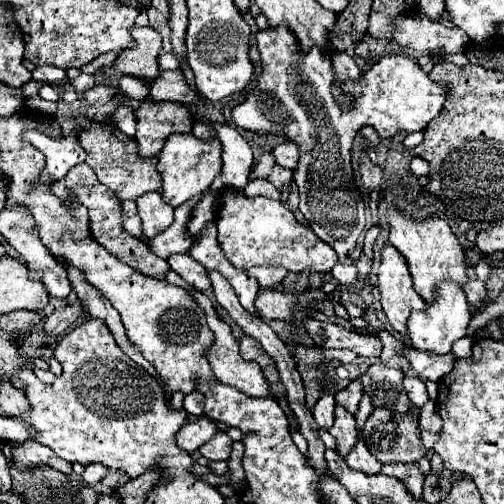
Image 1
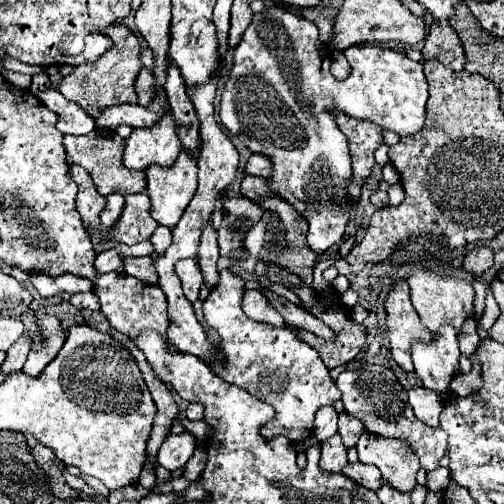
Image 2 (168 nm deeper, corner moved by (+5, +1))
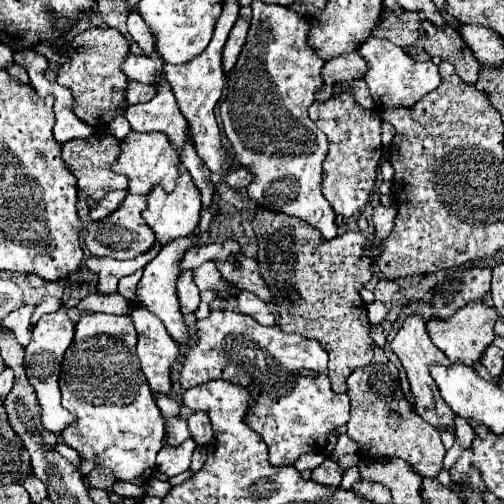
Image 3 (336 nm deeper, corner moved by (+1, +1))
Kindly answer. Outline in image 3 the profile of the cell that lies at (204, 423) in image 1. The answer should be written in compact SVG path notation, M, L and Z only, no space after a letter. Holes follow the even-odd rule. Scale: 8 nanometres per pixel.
M186 439L182 445L178 447L170 447L170 445L164 445L158 453L158 459L156 459L156 467L168 475L168 477L174 477L178 473L184 473L190 469L190 459L192 459L192 453L196 449L196 443L192 439Z

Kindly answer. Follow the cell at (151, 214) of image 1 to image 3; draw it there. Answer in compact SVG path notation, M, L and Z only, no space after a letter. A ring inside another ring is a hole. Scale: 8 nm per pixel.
M132 195L124 199L124 203L106 219L92 221L84 231L84 247L94 257L112 257L112 259L134 259L140 253L146 253L156 237L150 227L146 227L146 221L142 217L142 211L146 209L146 195Z

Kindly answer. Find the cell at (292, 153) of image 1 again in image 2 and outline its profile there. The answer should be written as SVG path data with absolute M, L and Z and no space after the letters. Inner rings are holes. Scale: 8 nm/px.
M252 155L244 167L244 173L246 175L252 175L252 177L270 177L270 159L264 157L264 155Z

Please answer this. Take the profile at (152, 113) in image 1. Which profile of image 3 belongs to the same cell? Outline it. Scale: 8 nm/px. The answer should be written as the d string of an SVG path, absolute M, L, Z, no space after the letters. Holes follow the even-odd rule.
M132 131L122 141L122 151L118 161L112 165L116 173L122 173L130 179L128 193L142 193L146 195L154 185L162 185L166 191L172 191L176 187L176 179L180 175L180 161L178 153L174 151L172 141L166 137L166 133L136 133Z

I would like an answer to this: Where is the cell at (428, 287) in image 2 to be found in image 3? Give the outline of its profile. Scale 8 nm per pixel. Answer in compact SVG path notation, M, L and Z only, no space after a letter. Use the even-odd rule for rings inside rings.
M470 301L468 305L456 309L456 313L448 319L430 319L426 323L426 329L432 343L440 351L444 351L450 361L464 361L466 365L472 365L482 357L486 347L492 343L496 319L498 319L498 313L494 307L486 305L484 301Z

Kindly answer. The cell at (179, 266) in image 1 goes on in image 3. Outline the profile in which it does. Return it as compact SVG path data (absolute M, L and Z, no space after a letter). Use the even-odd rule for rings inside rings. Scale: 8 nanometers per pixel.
M188 269L184 273L180 273L178 279L178 297L180 297L180 305L182 305L182 313L190 315L198 309L200 303L200 289L194 283L194 271Z

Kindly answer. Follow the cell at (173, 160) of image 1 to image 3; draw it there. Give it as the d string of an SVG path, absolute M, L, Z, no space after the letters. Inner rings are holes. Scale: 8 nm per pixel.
M186 169L180 173L178 181L176 181L176 189L172 193L166 193L160 185L156 185L150 193L148 193L148 207L142 213L142 217L146 219L146 223L154 229L156 233L156 241L160 241L162 245L170 243L172 239L178 237L186 237L192 231L196 231L198 221L200 221L200 191L194 185L190 173L186 173Z

